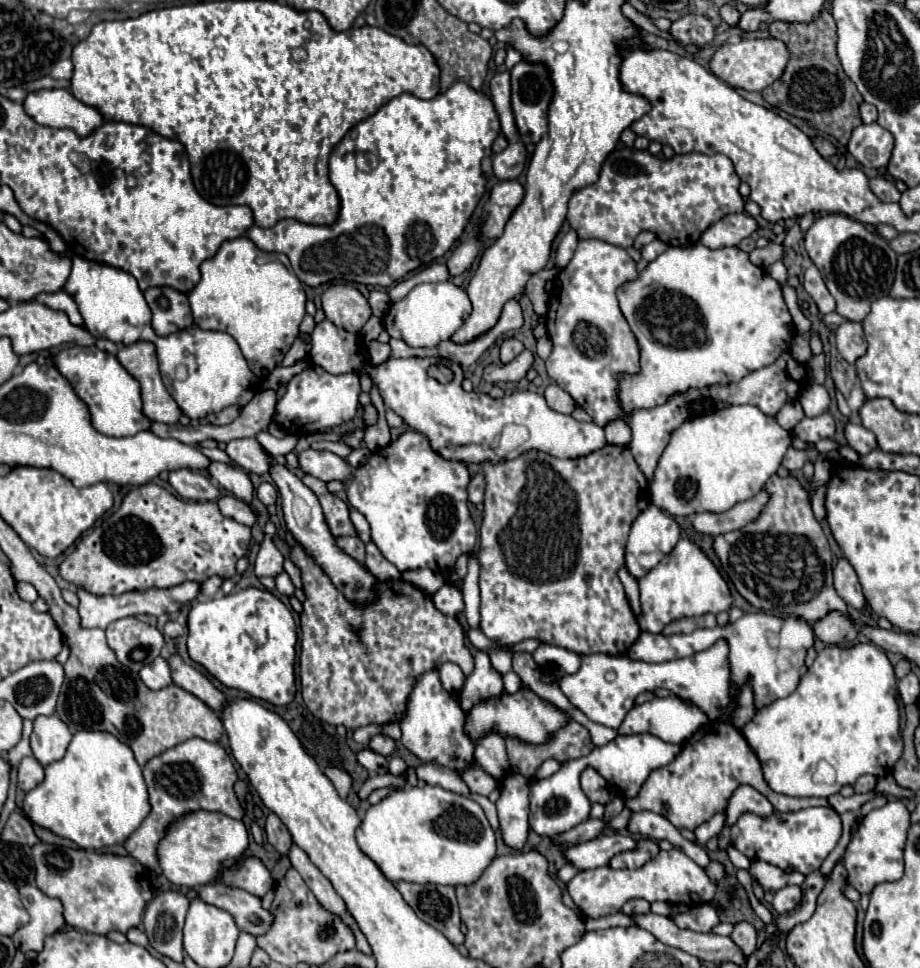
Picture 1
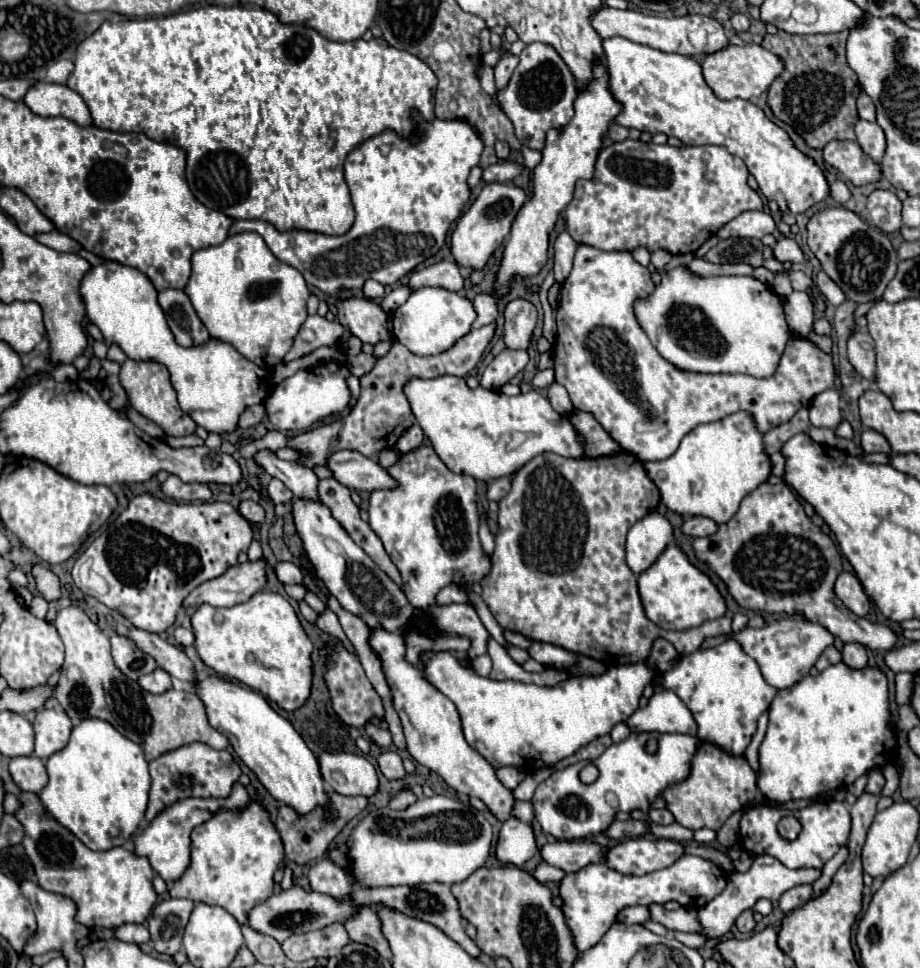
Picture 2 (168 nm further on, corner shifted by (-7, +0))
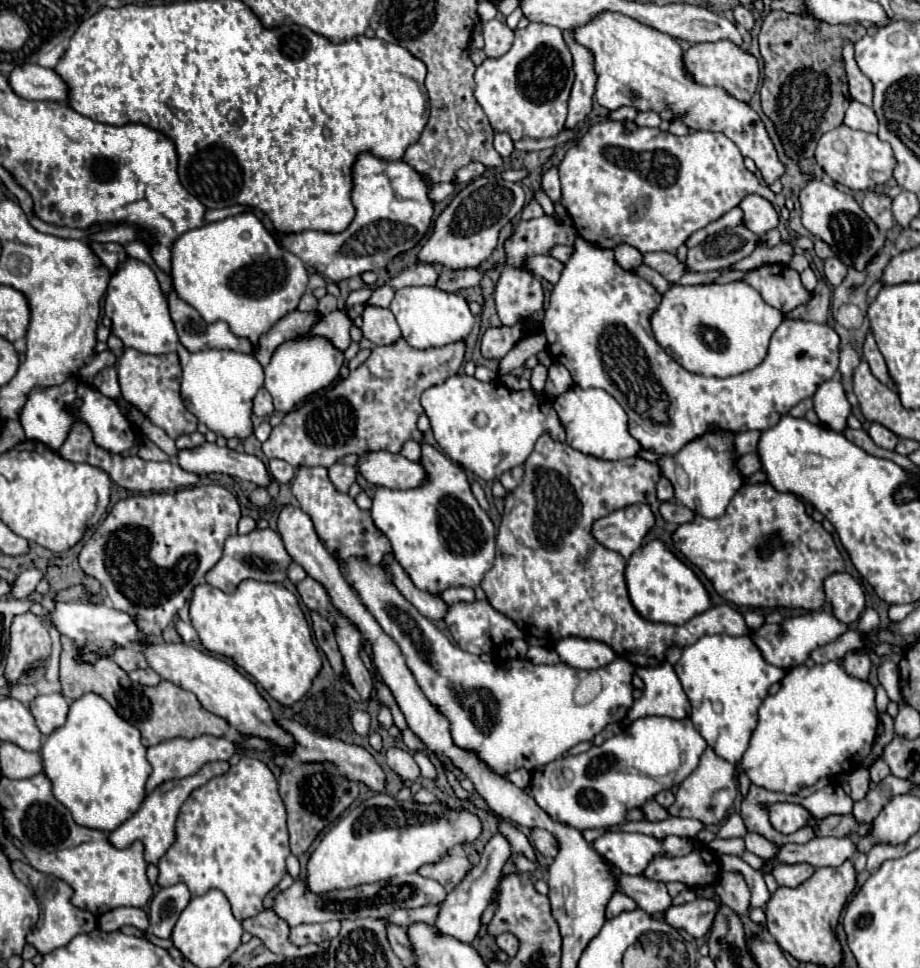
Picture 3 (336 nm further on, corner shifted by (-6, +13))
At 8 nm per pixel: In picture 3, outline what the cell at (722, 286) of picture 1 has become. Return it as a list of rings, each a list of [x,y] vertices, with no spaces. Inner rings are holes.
[[[734,281],[728,285],[694,285],[682,287],[674,285],[668,293],[662,295],[660,307],[652,315],[652,329],[658,345],[674,357],[684,369],[706,375],[706,377],[730,377],[744,371],[750,371],[762,363],[768,351],[768,341],[776,327],[782,323],[784,315],[764,303],[760,293],[744,281]]]

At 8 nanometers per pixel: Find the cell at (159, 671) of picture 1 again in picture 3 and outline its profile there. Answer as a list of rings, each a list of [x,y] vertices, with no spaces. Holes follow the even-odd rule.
[[[136,669],[136,671],[128,673],[128,677],[142,685],[158,685],[160,683],[160,677],[152,669]]]

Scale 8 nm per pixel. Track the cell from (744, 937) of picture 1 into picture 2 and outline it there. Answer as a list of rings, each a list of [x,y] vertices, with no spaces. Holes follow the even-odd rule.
[[[745,910],[739,918],[737,918],[737,922],[735,922],[735,926],[737,926],[737,930],[739,932],[751,932],[753,928],[755,928],[755,920],[753,920],[753,910]]]

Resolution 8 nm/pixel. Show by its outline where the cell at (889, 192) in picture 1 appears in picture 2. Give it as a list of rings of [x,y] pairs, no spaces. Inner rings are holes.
[[[875,190],[871,192],[865,208],[867,224],[879,228],[881,232],[889,234],[901,228],[901,200],[895,192],[889,190]]]

